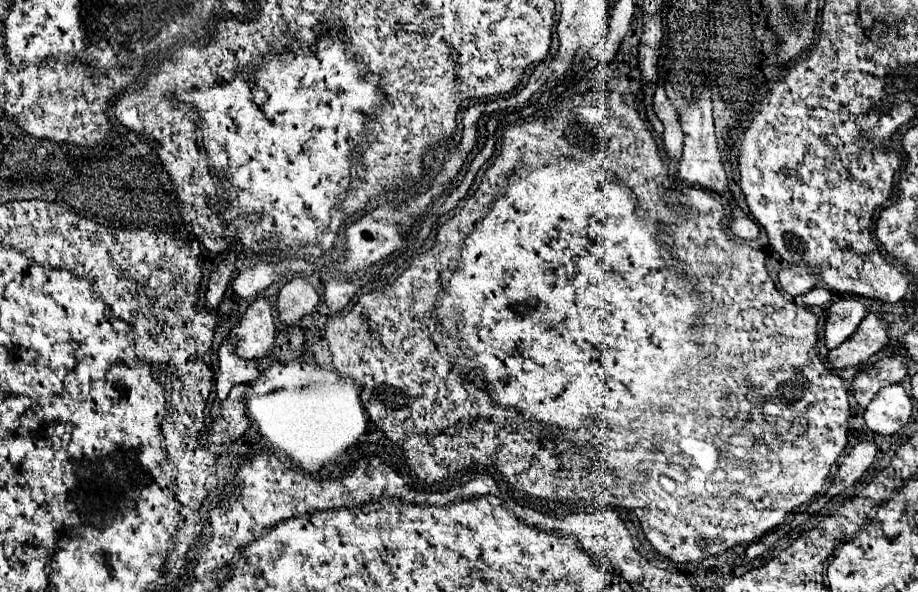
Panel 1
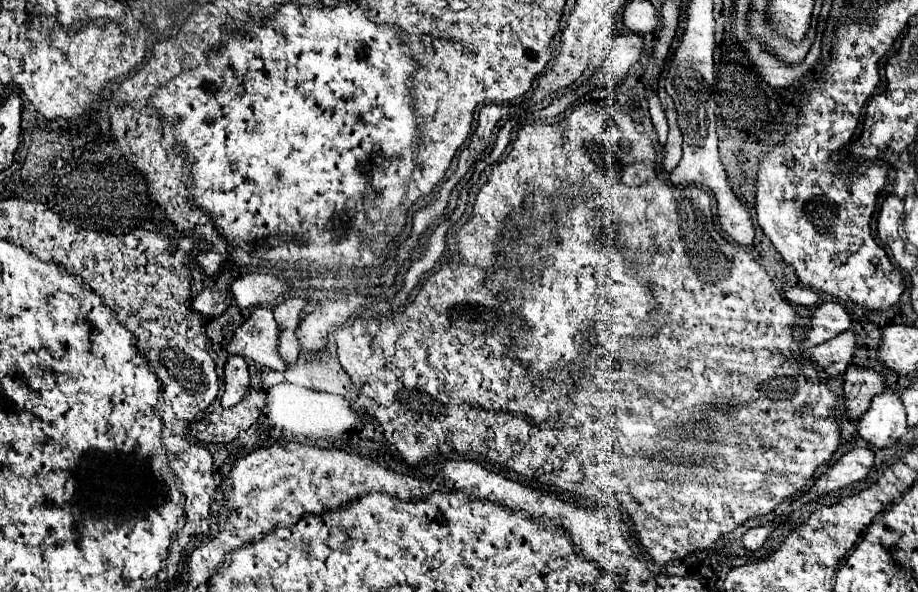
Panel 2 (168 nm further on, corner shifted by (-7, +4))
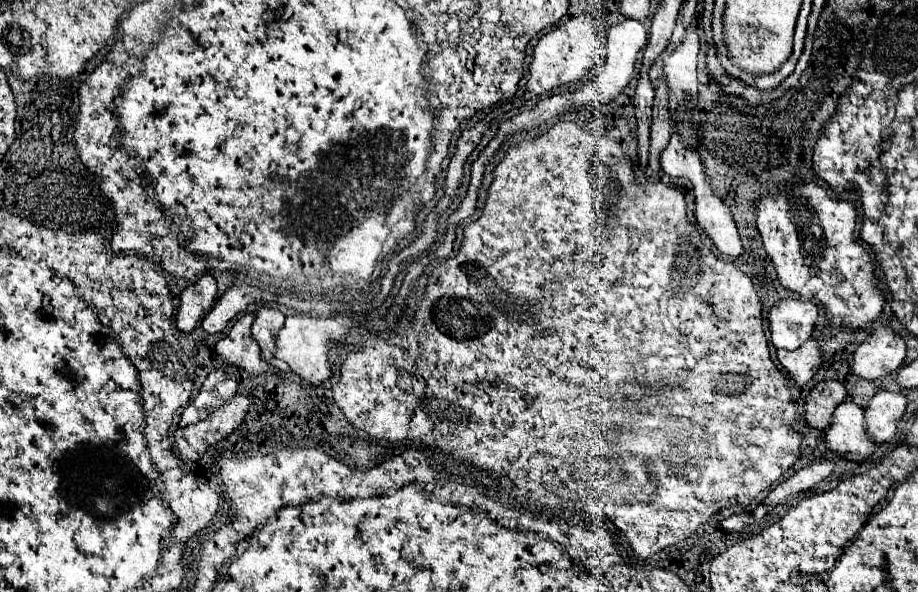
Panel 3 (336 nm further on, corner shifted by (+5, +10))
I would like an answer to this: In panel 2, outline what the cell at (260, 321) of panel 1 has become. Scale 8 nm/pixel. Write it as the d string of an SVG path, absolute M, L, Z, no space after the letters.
M256 308L252 316L234 332L232 342L228 344L230 354L250 358L256 364L284 372L286 364L278 358L278 326L270 308Z

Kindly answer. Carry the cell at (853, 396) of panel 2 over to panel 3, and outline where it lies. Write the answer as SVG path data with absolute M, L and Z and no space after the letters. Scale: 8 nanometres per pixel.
M838 380L818 382L806 398L806 422L818 430L828 428L836 406L846 398L848 398L848 390L844 382Z

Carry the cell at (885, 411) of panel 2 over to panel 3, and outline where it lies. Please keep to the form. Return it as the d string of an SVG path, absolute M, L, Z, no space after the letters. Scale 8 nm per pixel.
M848 400L836 408L834 422L824 434L828 448L842 454L846 460L866 460L878 448L866 430L866 408Z

